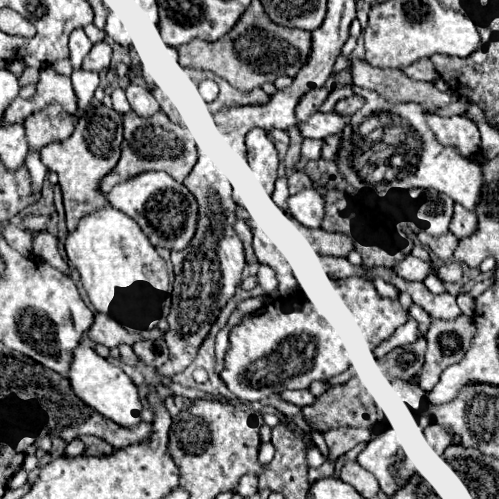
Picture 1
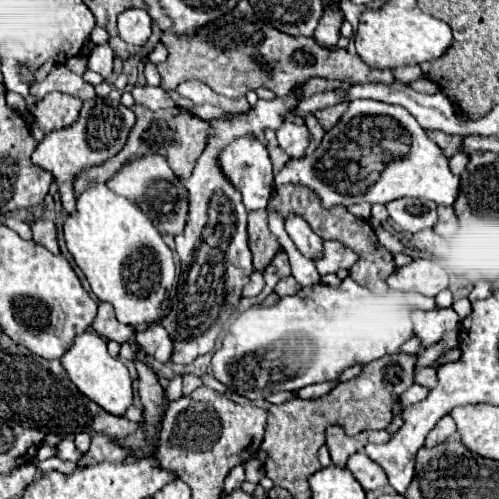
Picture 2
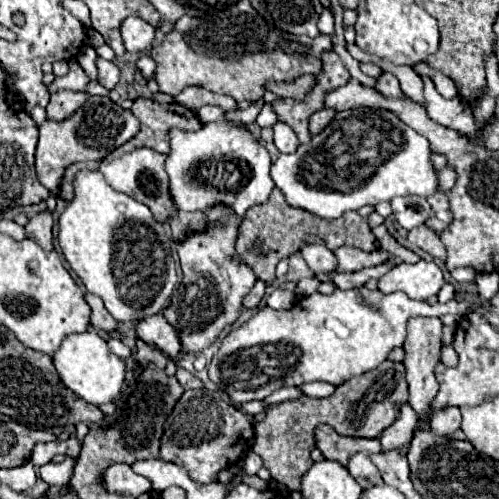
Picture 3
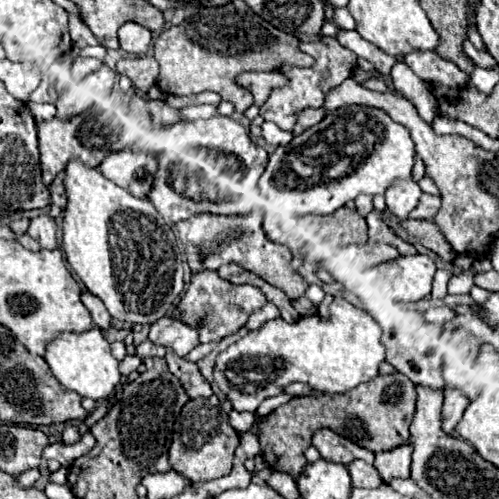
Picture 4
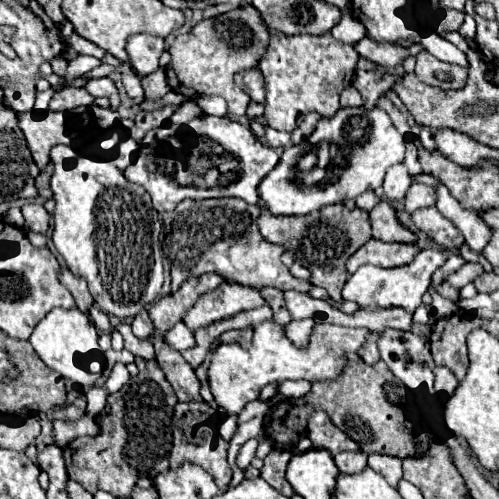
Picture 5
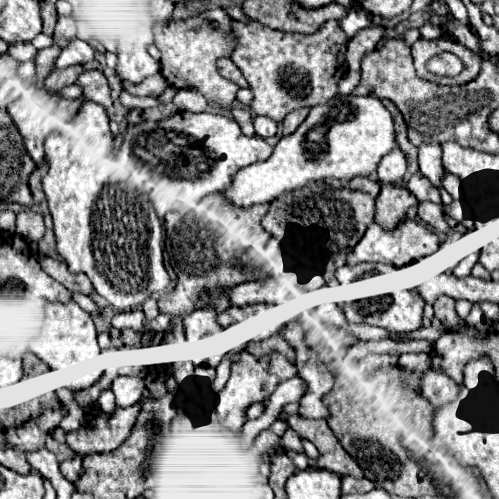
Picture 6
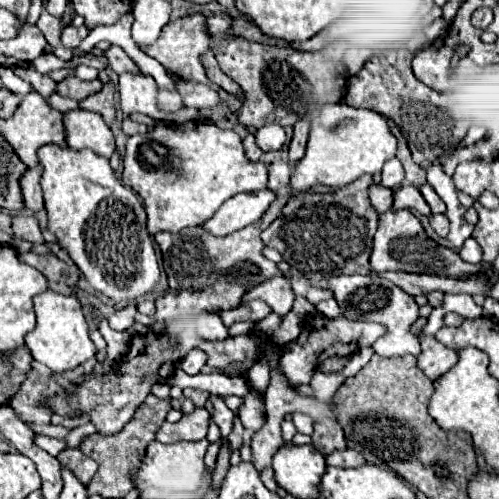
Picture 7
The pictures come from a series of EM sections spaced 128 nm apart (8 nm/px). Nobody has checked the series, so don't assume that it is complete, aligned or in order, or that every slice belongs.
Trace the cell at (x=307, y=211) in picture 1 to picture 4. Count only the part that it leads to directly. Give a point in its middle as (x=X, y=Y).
(x=412, y=353)

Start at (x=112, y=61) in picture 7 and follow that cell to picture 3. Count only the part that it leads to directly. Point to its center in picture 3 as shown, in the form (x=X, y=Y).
(x=108, y=7)

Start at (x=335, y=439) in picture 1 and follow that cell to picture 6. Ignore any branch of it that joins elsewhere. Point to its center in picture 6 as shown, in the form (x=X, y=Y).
(x=333, y=457)

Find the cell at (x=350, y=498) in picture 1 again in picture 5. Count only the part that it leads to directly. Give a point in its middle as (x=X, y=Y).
(x=314, y=475)

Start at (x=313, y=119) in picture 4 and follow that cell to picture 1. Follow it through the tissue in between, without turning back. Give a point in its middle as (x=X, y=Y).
(x=350, y=105)

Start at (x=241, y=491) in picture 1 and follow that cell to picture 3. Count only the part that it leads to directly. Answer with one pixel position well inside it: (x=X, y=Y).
(x=253, y=463)

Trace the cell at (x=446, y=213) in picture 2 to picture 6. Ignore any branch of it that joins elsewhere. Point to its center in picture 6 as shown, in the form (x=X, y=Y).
(x=420, y=186)

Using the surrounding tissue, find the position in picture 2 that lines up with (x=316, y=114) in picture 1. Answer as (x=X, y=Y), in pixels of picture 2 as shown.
(x=306, y=121)

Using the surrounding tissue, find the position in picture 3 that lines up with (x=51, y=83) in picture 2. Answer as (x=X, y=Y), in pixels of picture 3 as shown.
(x=51, y=83)

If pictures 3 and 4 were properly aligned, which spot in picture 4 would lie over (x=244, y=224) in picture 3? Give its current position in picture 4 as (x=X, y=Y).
(x=250, y=227)

